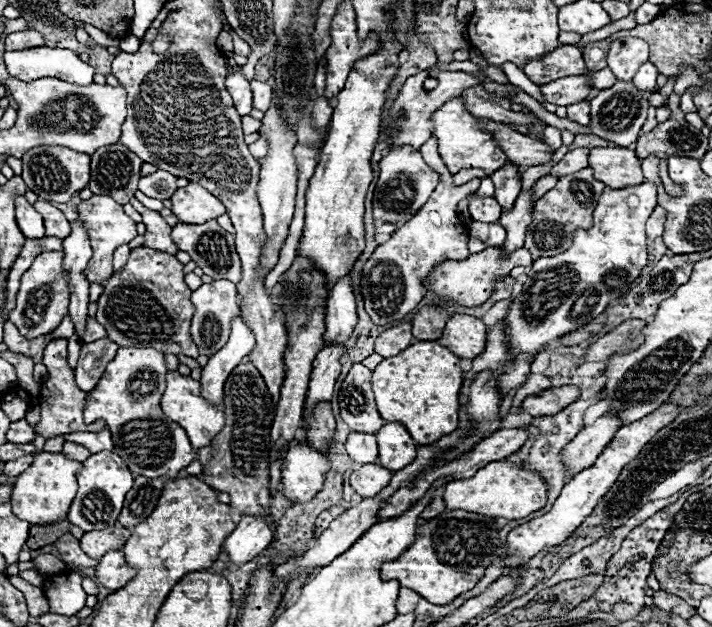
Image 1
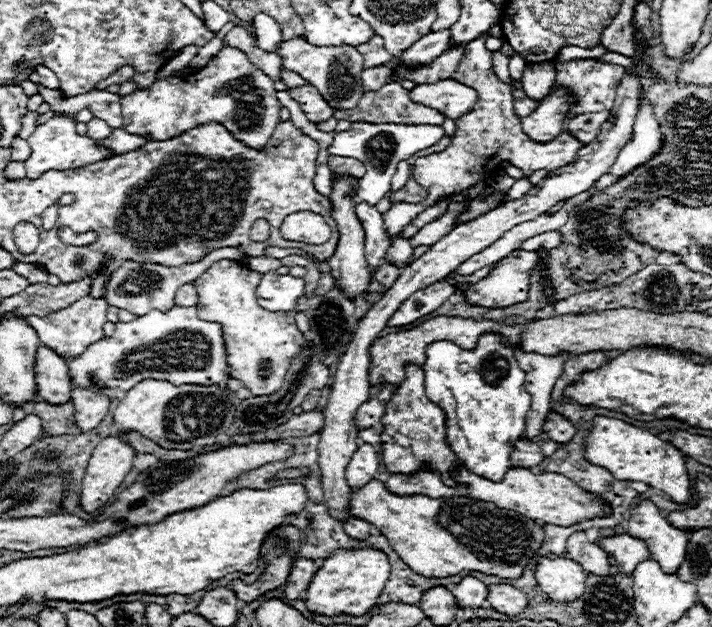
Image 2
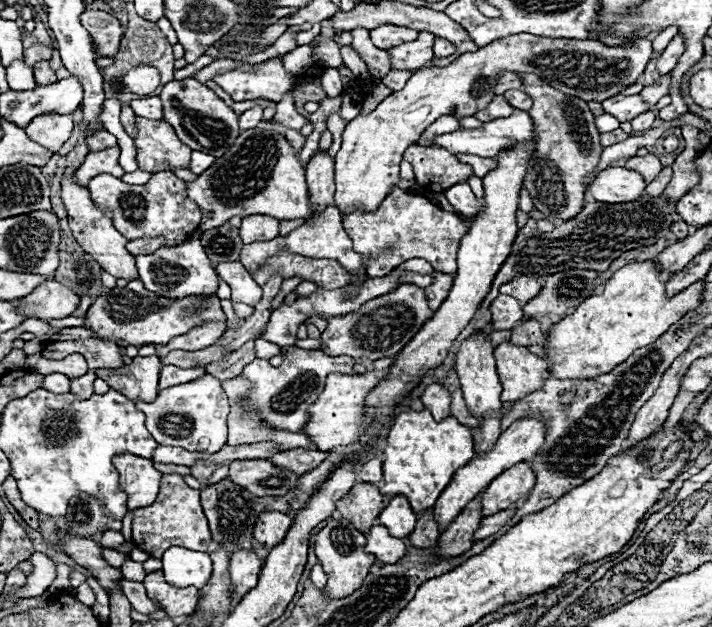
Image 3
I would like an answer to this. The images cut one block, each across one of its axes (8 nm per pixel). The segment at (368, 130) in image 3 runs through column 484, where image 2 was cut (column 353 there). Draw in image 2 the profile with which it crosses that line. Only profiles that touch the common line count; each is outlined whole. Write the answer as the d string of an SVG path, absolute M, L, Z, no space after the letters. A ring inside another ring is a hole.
M304 36L292 38L292 40L282 40L278 44L278 56L282 58L282 64L286 70L298 72L302 78L306 78L306 82L310 82L320 94L322 98L326 98L326 102L332 108L354 108L358 104L358 100L362 98L364 90L362 90L362 80L360 80L360 72L362 72L362 54L354 48L354 46L314 46L310 42L306 42Z

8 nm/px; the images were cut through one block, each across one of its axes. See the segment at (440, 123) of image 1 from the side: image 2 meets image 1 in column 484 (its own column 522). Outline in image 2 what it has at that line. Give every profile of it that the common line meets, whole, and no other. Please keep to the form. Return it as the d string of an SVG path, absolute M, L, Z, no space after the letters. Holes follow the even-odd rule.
M488 32L480 34L474 42L468 44L468 52L460 60L460 66L452 76L454 80L458 80L466 86L472 86L478 92L478 102L472 112L468 112L456 120L456 134L452 136L452 142L444 152L422 156L412 166L412 176L416 178L416 182L420 186L426 188L428 198L426 198L426 202L420 202L420 204L392 204L392 208L384 214L386 230L390 230L388 234L392 234L392 236L400 234L402 228L414 220L414 216L418 216L422 210L430 208L440 196L454 194L454 192L474 186L478 180L486 178L486 172L494 172L496 166L500 166L502 162L510 162L516 168L520 168L524 172L524 176L530 176L542 168L556 170L556 168L570 164L576 158L578 150L582 148L582 142L568 132L562 132L558 138L554 138L552 142L546 142L546 144L532 142L522 132L520 118L514 114L514 102L512 102L514 86L502 82L494 74L492 52L486 48L488 36L490 36Z

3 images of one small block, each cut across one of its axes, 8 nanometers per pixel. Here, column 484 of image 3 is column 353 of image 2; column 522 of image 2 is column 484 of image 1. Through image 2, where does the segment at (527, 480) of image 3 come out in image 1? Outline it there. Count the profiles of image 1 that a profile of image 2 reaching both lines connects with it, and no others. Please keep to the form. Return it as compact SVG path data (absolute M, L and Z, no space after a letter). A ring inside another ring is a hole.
M464 510L442 512L440 516L418 526L412 546L408 546L396 560L386 562L380 570L382 580L398 580L400 586L418 592L428 602L438 606L452 602L462 592L476 586L490 562L498 560L502 542L494 528L494 518L472 514Z

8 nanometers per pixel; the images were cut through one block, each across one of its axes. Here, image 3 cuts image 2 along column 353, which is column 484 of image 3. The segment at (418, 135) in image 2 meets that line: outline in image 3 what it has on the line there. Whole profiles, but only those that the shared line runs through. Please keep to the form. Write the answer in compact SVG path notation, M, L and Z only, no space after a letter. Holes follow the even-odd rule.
M514 110L512 116L498 118L498 120L492 120L492 122L484 122L484 126L476 128L476 130L462 128L462 130L456 130L456 132L450 132L450 134L442 134L434 140L434 144L450 150L452 154L474 154L474 156L482 156L482 158L496 158L500 150L510 148L516 142L530 140L532 130L534 130L534 124L532 124L532 118L528 116L528 112Z

